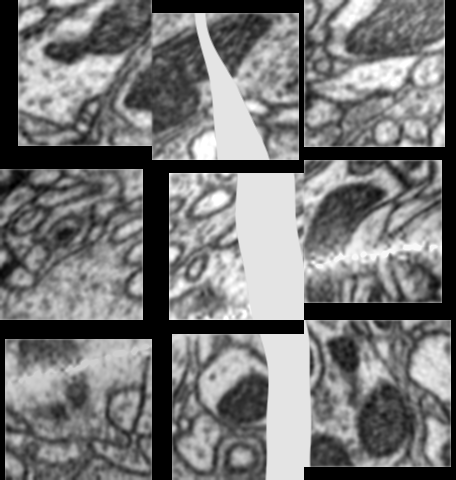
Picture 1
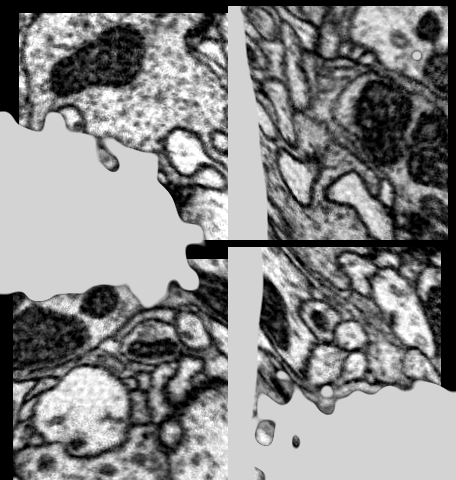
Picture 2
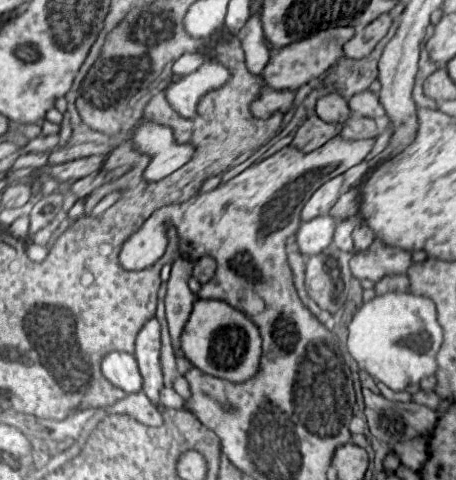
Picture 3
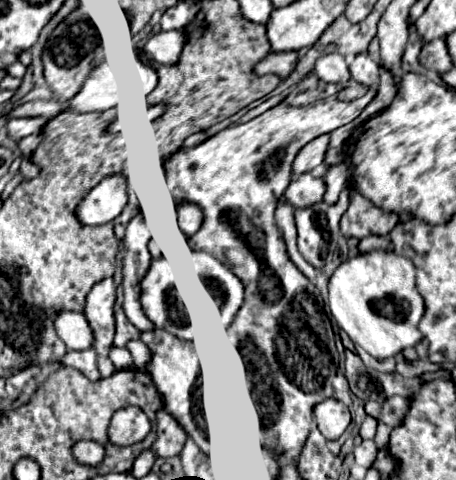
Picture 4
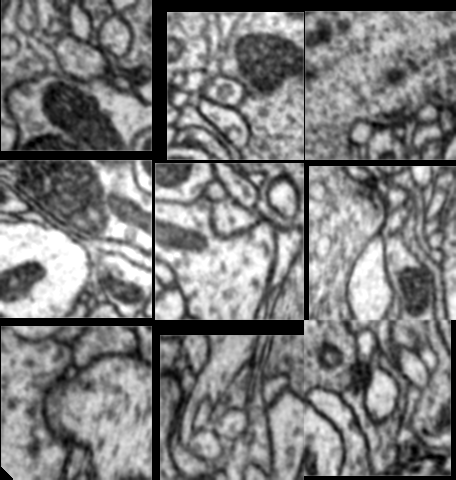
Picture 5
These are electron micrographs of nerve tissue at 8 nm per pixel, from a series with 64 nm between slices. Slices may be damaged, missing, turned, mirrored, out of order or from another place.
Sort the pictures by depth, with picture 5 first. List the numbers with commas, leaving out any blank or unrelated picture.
5, 4, 3, 2, 1

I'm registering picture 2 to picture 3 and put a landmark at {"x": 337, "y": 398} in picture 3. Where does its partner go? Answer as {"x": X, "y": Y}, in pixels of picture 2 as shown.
{"x": 33, "y": 354}

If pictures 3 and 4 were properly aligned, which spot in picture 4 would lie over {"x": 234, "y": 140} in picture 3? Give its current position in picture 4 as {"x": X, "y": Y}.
{"x": 224, "y": 94}

